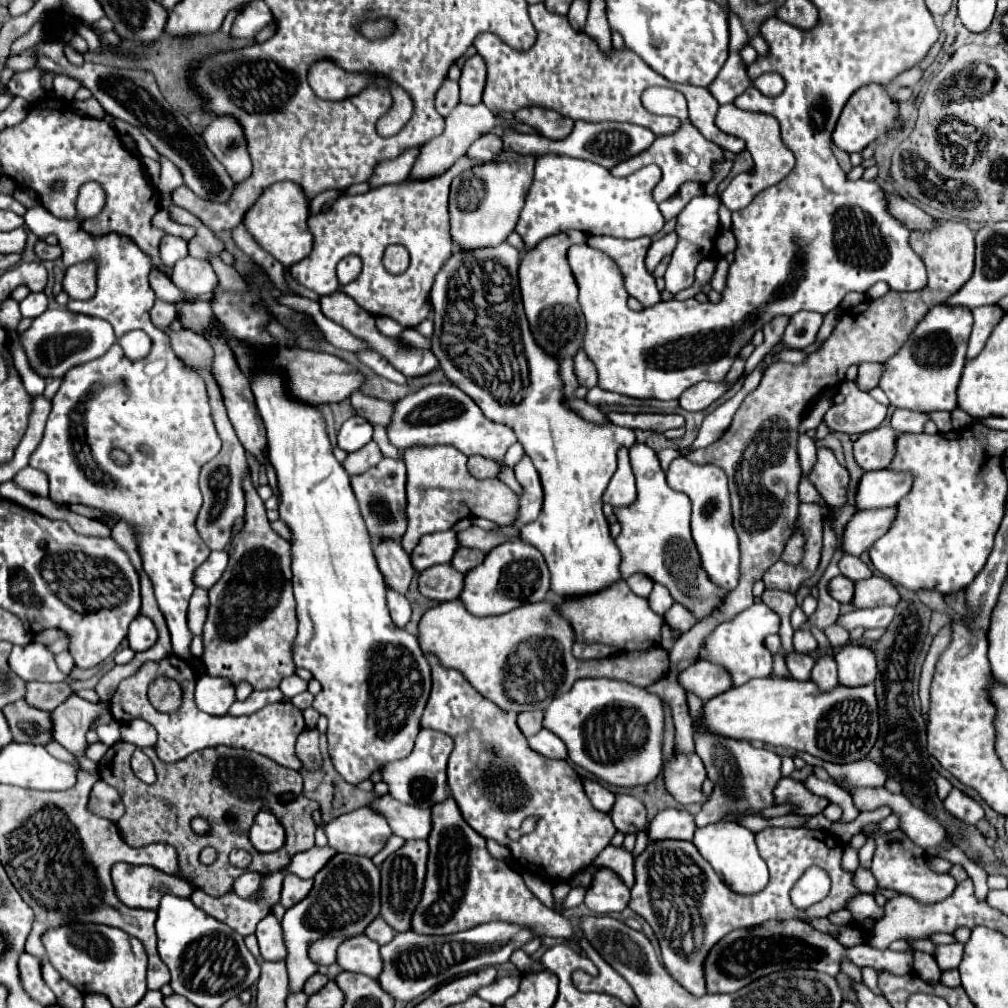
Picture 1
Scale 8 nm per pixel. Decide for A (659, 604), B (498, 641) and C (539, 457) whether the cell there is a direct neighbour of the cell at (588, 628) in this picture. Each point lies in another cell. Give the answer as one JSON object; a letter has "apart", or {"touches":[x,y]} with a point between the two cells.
{"A":{"touches":[652,609]},"B":{"touches":[567,619]},"C":{"touches":[590,593]}}

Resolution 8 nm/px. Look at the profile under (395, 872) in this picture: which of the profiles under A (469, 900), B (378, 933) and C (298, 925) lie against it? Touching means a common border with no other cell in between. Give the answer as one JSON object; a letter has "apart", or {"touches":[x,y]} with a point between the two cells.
{"A":{"touches":[423,886]},"B":{"touches":[387,923]},"C":{"touches":[379,890]}}

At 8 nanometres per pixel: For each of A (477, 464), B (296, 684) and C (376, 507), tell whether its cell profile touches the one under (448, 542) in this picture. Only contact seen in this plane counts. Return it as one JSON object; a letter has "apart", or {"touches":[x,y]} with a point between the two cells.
{"A":"apart","B":"apart","C":"apart"}

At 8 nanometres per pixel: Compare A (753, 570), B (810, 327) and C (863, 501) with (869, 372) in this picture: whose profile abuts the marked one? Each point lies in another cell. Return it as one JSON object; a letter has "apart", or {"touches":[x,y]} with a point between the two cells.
{"A":{"touches":[871,362]},"B":"apart","C":"apart"}

